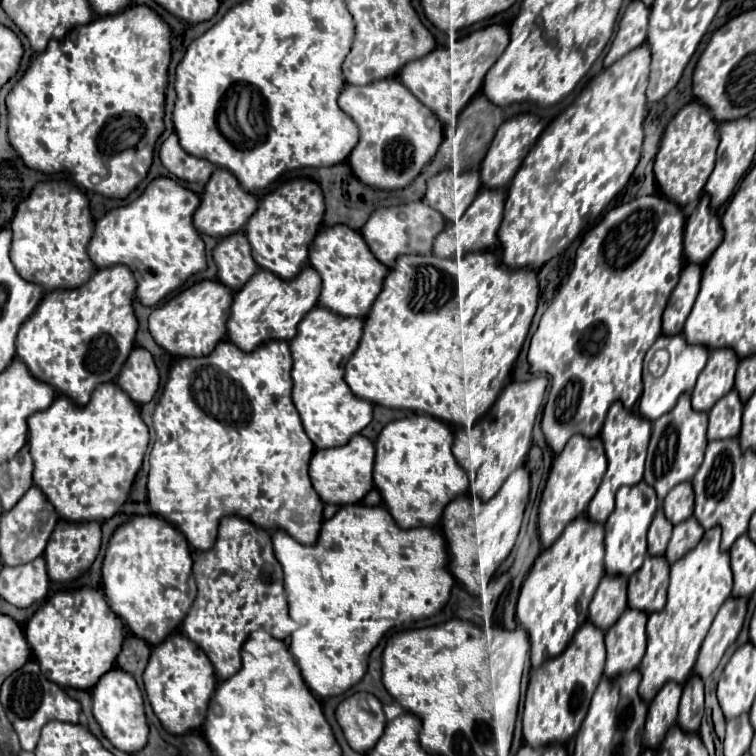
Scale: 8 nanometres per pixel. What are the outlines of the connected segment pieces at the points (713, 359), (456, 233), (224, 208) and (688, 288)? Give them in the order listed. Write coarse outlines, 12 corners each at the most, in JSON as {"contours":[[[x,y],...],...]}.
{"contours":[[[710,349],[692,409],[710,411],[734,387],[738,357]],[[480,189],[460,221],[446,221],[434,255],[460,257],[496,243],[502,189]],[[214,169],[194,213],[200,233],[240,231],[258,201]],[[686,265],[662,317],[662,333],[682,333],[700,289],[700,265]]]}

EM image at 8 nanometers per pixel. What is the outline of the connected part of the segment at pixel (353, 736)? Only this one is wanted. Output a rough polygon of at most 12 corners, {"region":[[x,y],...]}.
{"region":[[354,693],[336,707],[348,745],[368,753],[386,717],[370,693]]}

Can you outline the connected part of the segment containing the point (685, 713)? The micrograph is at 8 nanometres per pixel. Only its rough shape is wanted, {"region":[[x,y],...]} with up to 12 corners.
{"region":[[692,675],[684,683],[678,725],[698,731],[704,685]]}

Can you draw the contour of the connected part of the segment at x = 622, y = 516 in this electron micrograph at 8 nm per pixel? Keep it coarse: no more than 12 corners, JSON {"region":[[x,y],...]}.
{"region":[[644,481],[620,487],[606,521],[606,573],[632,575],[658,509]]}

